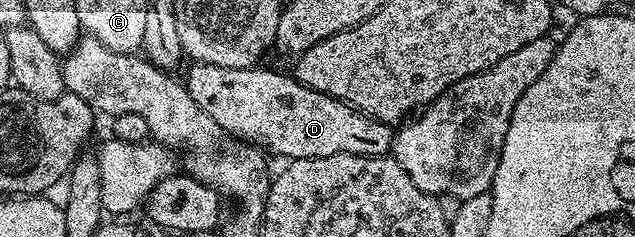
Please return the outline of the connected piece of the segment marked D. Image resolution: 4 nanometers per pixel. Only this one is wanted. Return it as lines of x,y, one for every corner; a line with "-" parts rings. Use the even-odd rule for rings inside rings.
196,61
188,65
189,72
183,75
183,82
187,93
191,93
195,105
199,105
199,109
203,109
203,113
207,113
207,117
211,117
215,125
228,131
234,139
249,145
260,144
270,156
282,155
282,160
292,161
332,155
388,156
393,150
395,131
390,124
359,110
358,107
353,107
350,103
332,99
330,95
320,95
313,87
304,87
292,74
268,71
265,65
243,69
231,69
227,65
211,65

